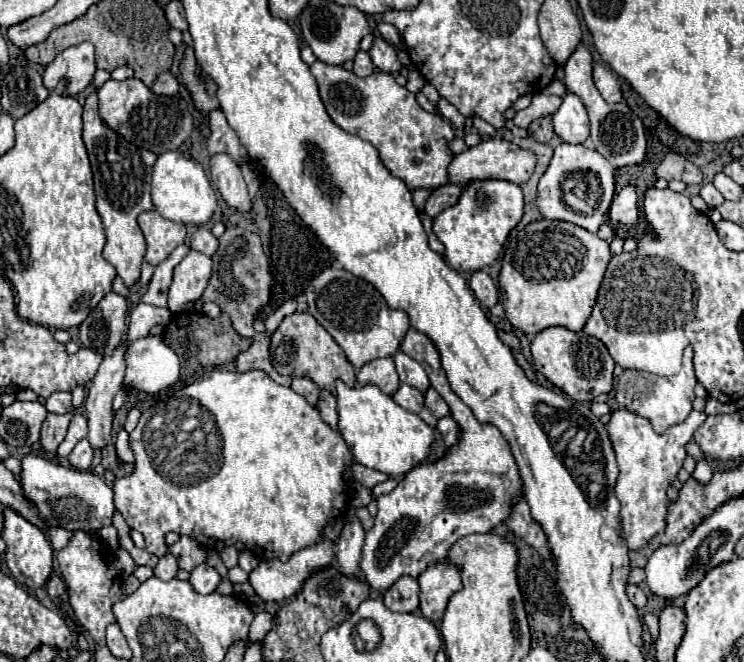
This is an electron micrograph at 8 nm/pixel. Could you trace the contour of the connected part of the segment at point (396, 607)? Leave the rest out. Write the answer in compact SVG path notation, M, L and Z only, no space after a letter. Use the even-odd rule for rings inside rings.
M403 576L383 594L383 602L393 612L415 612L419 608L419 584L415 578Z

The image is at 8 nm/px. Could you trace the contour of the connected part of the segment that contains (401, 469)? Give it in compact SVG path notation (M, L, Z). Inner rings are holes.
M337 380L335 386L339 432L359 464L371 470L379 470L391 478L399 478L429 458L435 442L435 430L427 426L417 414L401 408L375 384L349 388L341 380Z

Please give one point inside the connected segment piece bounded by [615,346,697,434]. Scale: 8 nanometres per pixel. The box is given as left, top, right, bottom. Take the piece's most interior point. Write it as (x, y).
(663, 401)

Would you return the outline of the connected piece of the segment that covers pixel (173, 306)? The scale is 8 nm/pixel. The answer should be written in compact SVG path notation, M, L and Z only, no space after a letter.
M197 250L189 254L175 266L173 284L169 288L169 310L179 312L187 302L199 300L213 274L213 260Z

